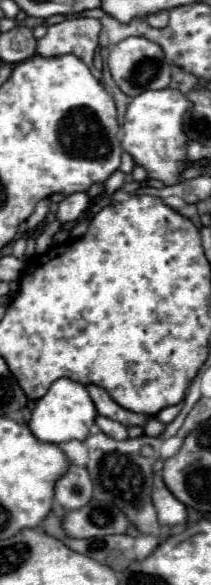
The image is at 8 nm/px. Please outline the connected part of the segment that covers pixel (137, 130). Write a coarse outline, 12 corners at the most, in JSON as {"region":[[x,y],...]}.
{"region":[[142,92],[124,116],[122,148],[150,178],[176,184],[188,98]]}

